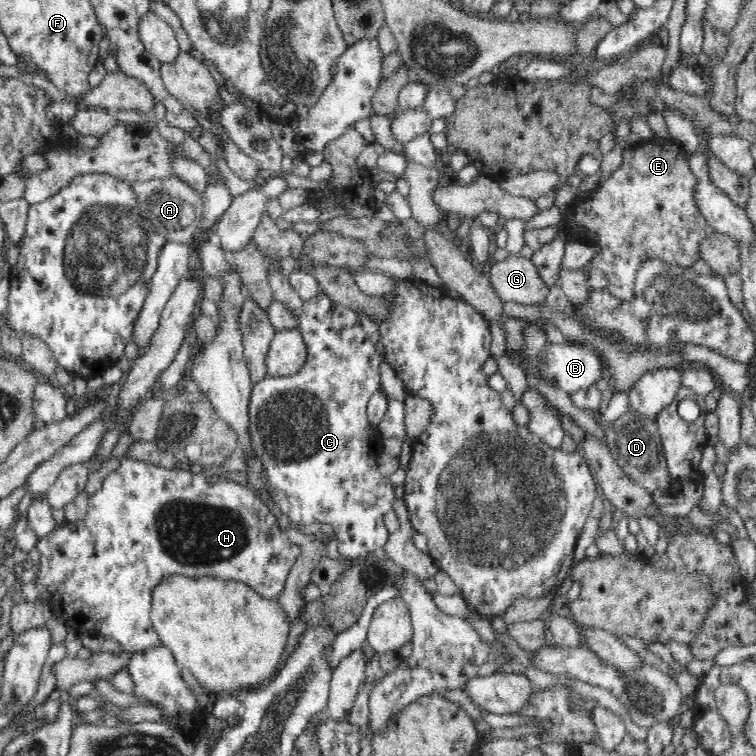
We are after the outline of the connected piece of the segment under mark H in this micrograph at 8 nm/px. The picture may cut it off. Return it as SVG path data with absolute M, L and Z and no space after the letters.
M124 458L122 464L120 464L120 468L114 474L109 474L104 479L104 484L102 484L100 490L96 491L96 494L89 496L88 514L83 516L86 524L78 524L76 522L76 528L78 528L76 532L70 532L70 530L62 532L64 525L58 525L58 538L60 540L56 538L56 532L48 534L46 537L38 538L39 541L37 542L36 549L40 553L40 562L38 564L38 572L35 576L38 579L38 584L34 584L34 582L23 584L22 595L28 598L28 602L32 602L32 600L37 601L36 598L44 598L44 601L48 600L50 602L49 605L52 607L52 612L62 614L64 622L68 626L74 626L80 633L102 634L102 637L120 643L123 650L130 653L146 651L149 648L162 645L161 638L152 627L152 621L150 621L151 598L153 588L164 577L170 576L170 574L178 573L189 577L210 576L218 577L219 579L240 581L250 585L260 596L278 599L284 590L290 569L294 566L296 560L298 560L302 549L287 540L282 528L278 525L276 516L266 507L262 498L255 494L255 491L228 478L218 479L220 479L220 482L216 482L214 486L208 486L208 478L204 474L192 474L192 471L183 465L169 469L132 458Z

